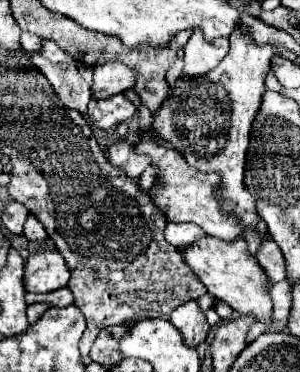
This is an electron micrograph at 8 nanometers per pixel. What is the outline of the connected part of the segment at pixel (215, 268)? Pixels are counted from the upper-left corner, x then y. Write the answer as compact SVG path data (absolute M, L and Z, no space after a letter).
M204 237L196 241L190 249L182 251L182 255L186 263L192 267L192 271L206 285L208 293L212 293L218 301L228 303L240 315L254 315L256 321L262 321L266 325L272 323L272 299L270 289L266 289L268 277L248 251L248 243L244 239L226 243L222 239Z

